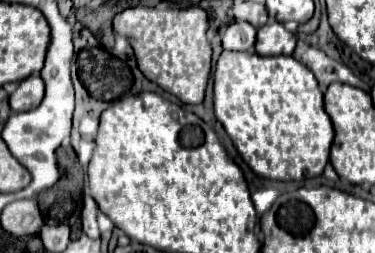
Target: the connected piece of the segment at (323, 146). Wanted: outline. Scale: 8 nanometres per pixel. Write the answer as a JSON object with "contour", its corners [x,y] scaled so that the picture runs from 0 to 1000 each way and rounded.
{"contour":[[[592,206],[581,253],[576,253],[576,292],[571,292],[571,443],[576,466],[592,482],[597,514],[608,522],[608,538],[619,545],[629,593],[640,601],[640,617],[651,625],[651,640],[672,664],[672,680],[683,680],[688,696],[720,704],[720,711],[805,711],[805,704],[837,704],[853,696],[864,656],[875,648],[880,625],[880,577],[891,553],[891,498],[880,458],[864,435],[864,372],[848,348],[843,300],[800,245],[789,245],[779,221],[693,221],[683,206]]]}

